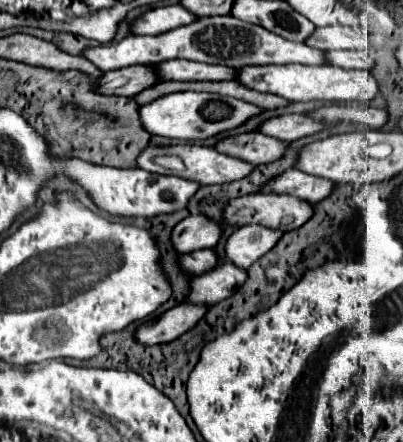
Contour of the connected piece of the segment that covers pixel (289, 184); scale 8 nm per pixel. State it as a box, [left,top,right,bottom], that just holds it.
[260,170,334,204]

